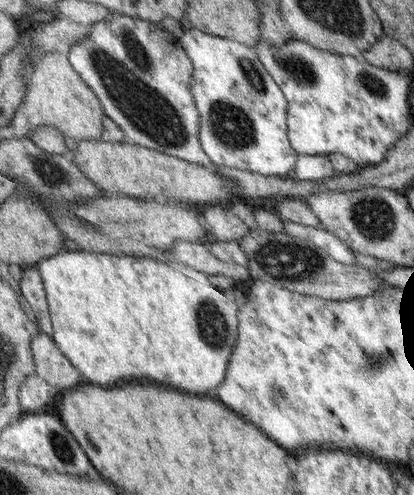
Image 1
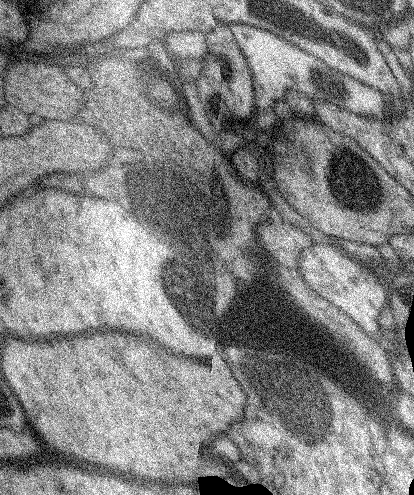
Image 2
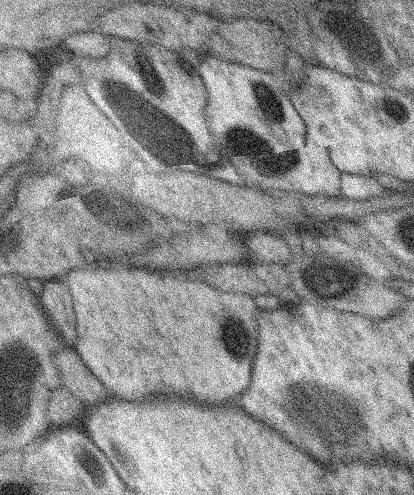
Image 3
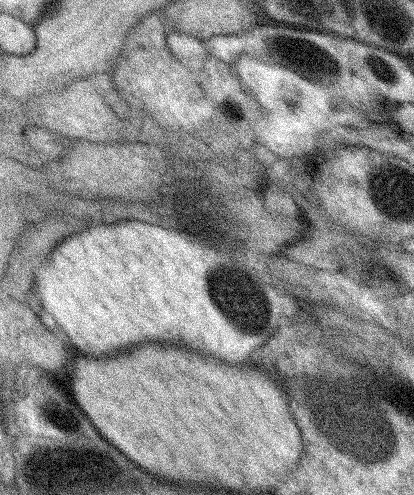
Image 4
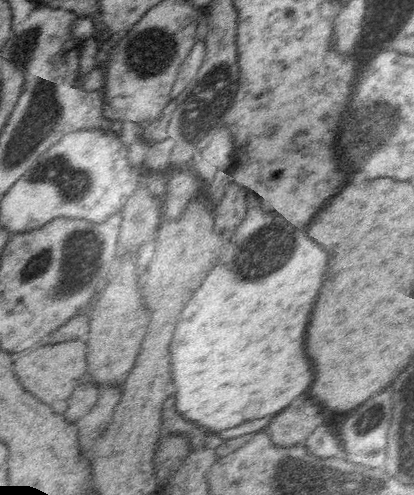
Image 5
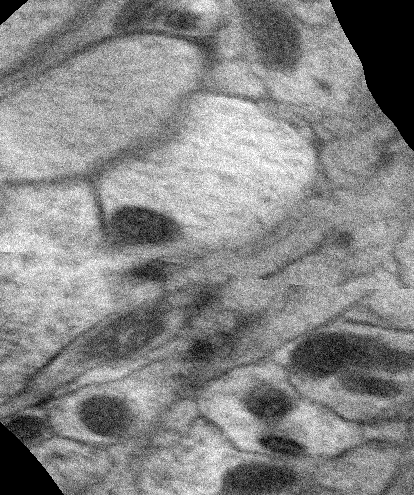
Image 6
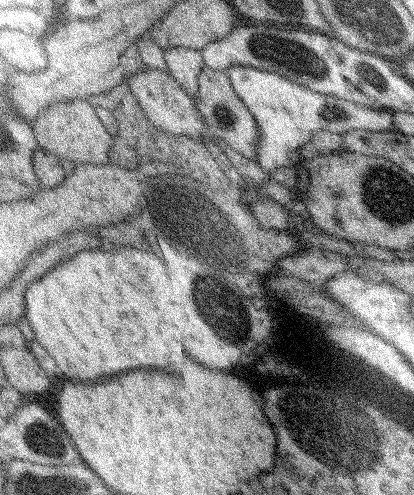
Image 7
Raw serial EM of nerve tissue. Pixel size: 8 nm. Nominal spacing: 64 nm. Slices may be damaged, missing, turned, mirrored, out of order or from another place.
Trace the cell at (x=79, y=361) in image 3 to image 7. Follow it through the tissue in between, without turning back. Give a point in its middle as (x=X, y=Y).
(x=25, y=372)

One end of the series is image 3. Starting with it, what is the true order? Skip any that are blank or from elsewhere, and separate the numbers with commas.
3, 1, 6, 5, 4, 7, 2

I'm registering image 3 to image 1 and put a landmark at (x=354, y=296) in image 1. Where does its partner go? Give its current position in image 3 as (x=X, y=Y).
(x=402, y=312)

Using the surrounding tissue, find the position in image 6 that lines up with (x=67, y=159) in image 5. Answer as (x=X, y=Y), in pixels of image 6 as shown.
(x=256, y=433)

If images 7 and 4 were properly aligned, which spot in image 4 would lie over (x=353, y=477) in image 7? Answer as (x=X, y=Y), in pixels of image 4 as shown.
(x=370, y=469)

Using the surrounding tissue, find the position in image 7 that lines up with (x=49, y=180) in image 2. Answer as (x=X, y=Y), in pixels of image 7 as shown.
(x=75, y=234)

